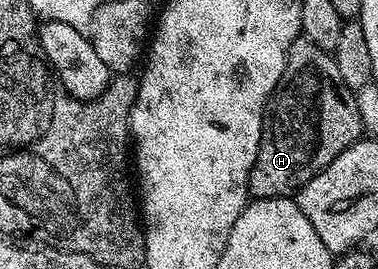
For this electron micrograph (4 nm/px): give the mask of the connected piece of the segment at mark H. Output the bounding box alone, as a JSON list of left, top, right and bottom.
[248,35,362,199]

